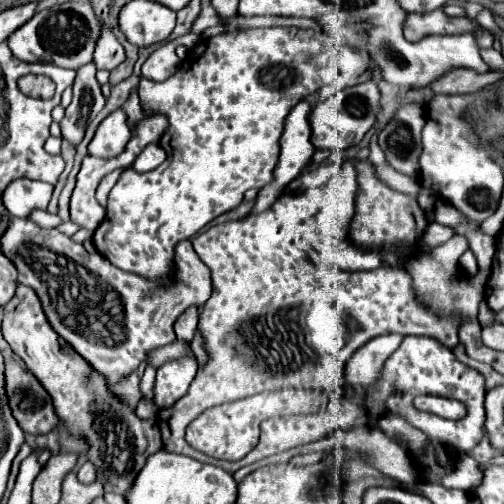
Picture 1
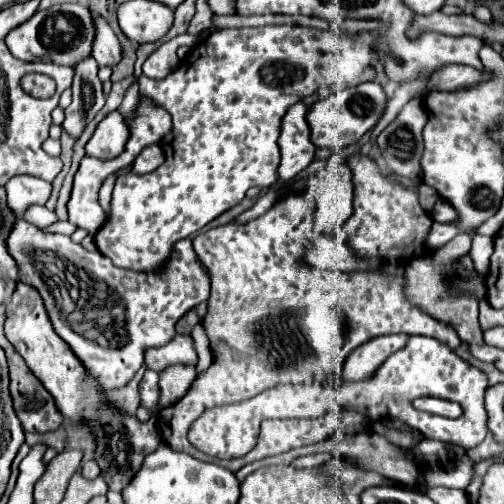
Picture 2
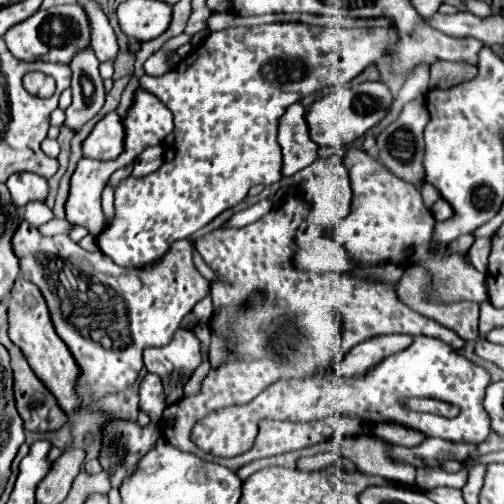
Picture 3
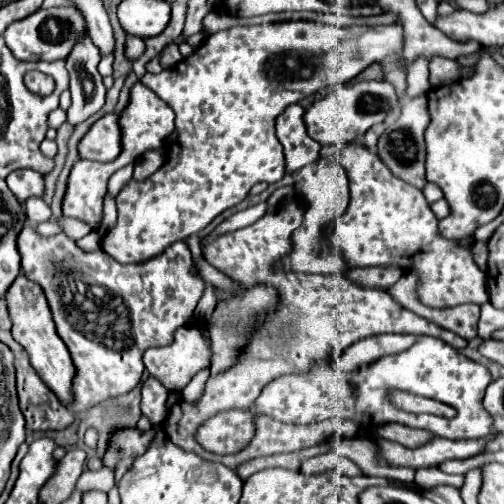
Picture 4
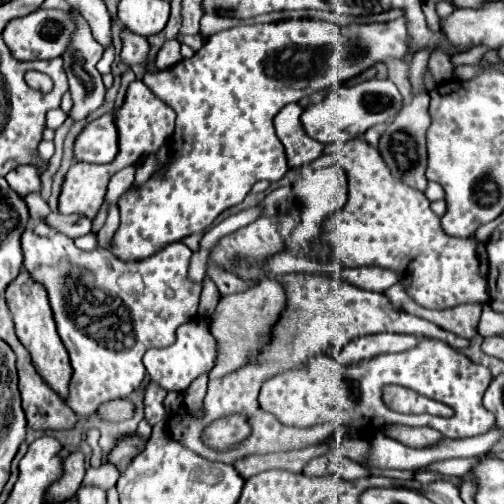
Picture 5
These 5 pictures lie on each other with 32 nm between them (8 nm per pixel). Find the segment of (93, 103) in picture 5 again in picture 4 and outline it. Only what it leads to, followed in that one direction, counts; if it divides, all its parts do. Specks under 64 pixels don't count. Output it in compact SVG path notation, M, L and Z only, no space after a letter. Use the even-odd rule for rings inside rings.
M88 32L80 34L76 48L68 54L66 68L70 74L70 92L72 92L72 106L68 108L68 122L80 124L98 112L104 106L106 88L102 84L102 76L98 72L100 50L92 44Z

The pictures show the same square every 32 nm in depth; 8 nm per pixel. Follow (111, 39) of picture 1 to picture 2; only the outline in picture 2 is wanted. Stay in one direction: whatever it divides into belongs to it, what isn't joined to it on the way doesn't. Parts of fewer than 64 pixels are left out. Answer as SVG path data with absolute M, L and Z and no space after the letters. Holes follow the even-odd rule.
M92 12L92 16L96 20L96 40L92 42L92 56L100 66L114 66L118 64L122 52L118 38L102 14Z

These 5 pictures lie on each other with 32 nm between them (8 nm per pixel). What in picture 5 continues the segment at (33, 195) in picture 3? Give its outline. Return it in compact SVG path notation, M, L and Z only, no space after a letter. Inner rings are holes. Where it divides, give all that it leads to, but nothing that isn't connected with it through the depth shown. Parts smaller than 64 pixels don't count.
M32 166L14 168L12 172L8 172L6 180L8 180L10 188L16 190L20 196L26 196L30 192L38 192L40 190L40 174Z

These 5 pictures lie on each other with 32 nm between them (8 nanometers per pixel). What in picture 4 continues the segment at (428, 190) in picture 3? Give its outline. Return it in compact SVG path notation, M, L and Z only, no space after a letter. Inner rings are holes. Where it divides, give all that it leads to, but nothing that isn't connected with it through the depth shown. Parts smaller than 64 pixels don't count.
M427 182L423 194L430 205L444 197L441 189L431 182Z

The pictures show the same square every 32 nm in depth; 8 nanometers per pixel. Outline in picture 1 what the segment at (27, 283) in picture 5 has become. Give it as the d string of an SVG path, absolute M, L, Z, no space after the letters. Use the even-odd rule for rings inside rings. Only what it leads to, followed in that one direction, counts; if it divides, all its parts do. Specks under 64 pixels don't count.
M18 284L14 298L4 306L2 332L12 350L26 362L28 370L52 396L56 414L66 422L68 430L88 438L92 446L90 462L96 464L98 480L104 482L106 492L124 494L132 486L136 474L142 470L146 452L150 456L156 452L156 448L162 448L156 426L146 424L146 420L140 420L126 404L114 398L104 384L104 378L94 372L88 362L52 330L40 298L36 292L32 292L32 288Z

